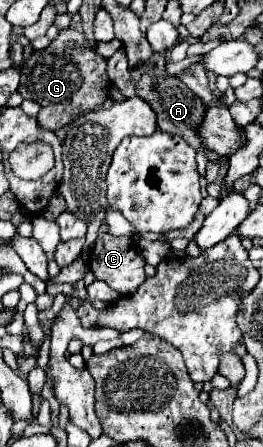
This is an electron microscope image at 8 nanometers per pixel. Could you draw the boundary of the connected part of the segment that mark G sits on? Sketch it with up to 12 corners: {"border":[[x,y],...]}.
{"border":[[80,30],[26,58],[18,92],[60,130],[102,106],[106,60]]}

